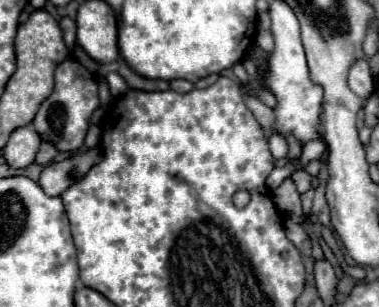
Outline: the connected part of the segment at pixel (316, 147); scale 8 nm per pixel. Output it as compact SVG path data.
M315 139L315 141L309 141L305 147L303 147L303 155L301 155L301 163L303 165L307 165L311 159L319 159L321 155L323 155L323 151L325 151L325 143L323 141L319 141L319 139Z

